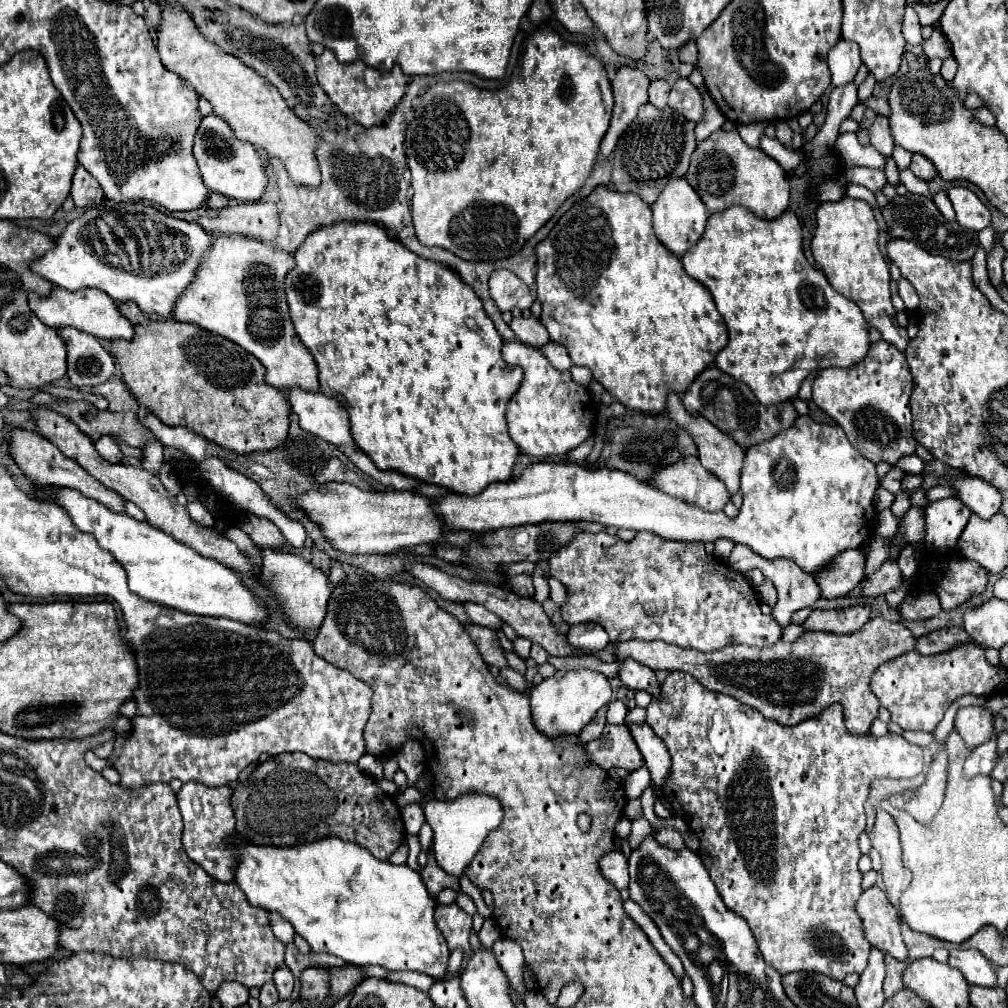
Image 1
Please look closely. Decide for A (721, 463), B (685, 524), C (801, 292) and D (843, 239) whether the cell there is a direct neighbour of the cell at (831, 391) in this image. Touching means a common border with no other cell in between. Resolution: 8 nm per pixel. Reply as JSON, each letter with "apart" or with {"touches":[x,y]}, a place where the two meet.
{"A":"apart","B":{"touches":[853,445]},"C":{"touches":[844,367]},"D":{"touches":[893,345]}}

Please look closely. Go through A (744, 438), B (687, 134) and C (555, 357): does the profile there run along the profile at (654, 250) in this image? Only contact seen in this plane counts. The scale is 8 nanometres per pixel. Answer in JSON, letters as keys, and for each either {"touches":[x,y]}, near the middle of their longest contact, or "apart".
{"A":{"touches":[695,378]},"B":{"touches":[633,194]},"C":{"touches":[566,347]}}

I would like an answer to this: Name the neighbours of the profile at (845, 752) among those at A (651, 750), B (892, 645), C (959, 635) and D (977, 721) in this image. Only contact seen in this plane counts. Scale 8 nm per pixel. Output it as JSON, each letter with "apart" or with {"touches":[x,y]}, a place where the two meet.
{"A":{"touches":[668,753]},"B":{"touches":[763,714]},"C":"apart","D":"apart"}

